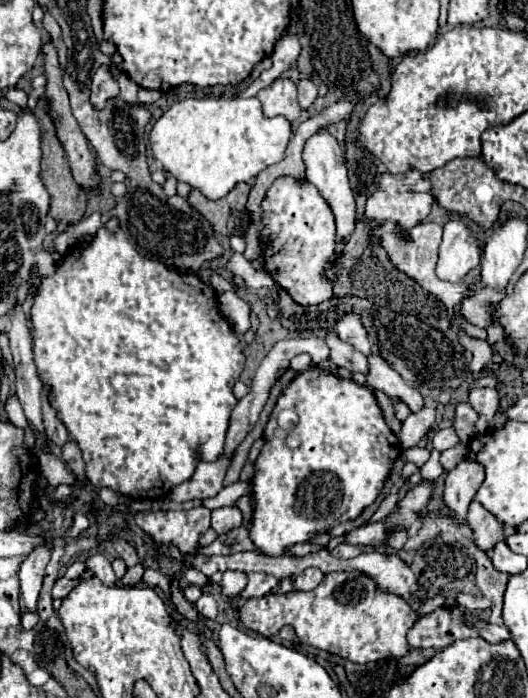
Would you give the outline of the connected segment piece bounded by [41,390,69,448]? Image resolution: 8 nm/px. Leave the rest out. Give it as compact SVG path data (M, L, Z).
M43 390L43 422L45 422L45 434L49 444L57 444L59 448L65 446L65 442L69 440L69 434L65 430L65 426L61 424L61 420L55 416L55 410L51 408L49 400L47 400L47 390Z

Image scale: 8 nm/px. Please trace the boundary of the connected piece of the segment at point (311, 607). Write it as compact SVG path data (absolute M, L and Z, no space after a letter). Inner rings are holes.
M331 572L311 592L251 598L239 614L245 628L265 638L277 636L283 626L293 626L303 644L327 650L357 664L409 654L407 632L415 622L415 610L403 598L381 592L369 576L359 572Z

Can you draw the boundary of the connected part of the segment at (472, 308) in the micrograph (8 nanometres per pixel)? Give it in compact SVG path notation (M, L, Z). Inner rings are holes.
M487 286L481 288L473 298L465 300L461 306L461 316L475 324L475 326L491 326L491 314L489 314L489 304L499 302L507 292L497 292L497 290L489 290Z

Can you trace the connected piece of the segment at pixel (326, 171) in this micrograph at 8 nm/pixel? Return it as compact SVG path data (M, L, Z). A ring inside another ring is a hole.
M321 130L319 134L311 136L305 144L303 150L303 162L307 166L307 180L319 190L319 194L329 202L331 212L335 216L335 226L337 226L337 238L335 242L345 242L349 240L349 236L355 230L355 200L353 200L353 192L349 186L349 178L347 178L347 168L345 168L345 158L343 158L343 150L337 144L337 140L327 132Z

